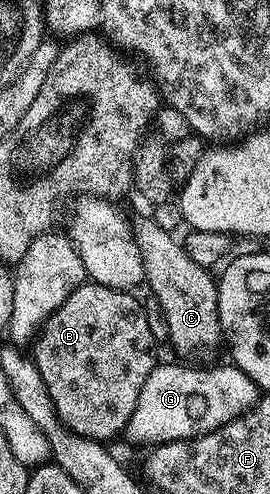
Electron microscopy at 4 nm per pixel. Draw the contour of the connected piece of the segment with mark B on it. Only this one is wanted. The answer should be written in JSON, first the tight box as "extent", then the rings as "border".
{"extent":[32,283,156,443],"border":[[[93,283],[81,285],[42,324],[33,342],[32,356],[54,404],[54,413],[71,433],[110,443],[117,433],[121,434],[125,430],[126,424],[132,419],[132,411],[136,411],[144,379],[148,379],[156,364],[156,342],[152,331],[148,331],[143,302],[138,302],[134,296],[133,292],[124,289],[109,289]]]}

